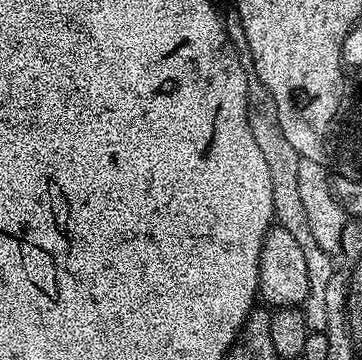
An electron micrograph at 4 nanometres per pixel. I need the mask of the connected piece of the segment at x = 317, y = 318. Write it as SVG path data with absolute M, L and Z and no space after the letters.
M244 61L241 62L242 70L247 73L247 120L250 123L250 131L257 142L258 149L262 152L262 157L269 166L270 183L274 200L273 218L284 229L293 234L297 244L301 247L301 252L305 256L306 273L309 274L310 289L308 296L304 299L302 310L306 317L306 325L309 332L325 332L328 328L326 312L326 290L330 283L330 277L335 275L336 267L332 260L333 256L318 247L312 233L306 223L306 215L299 196L298 188L298 163L300 154L286 137L284 137L282 125L278 120L278 109L274 109L274 97L269 90L262 85L257 73L248 74L248 67Z

